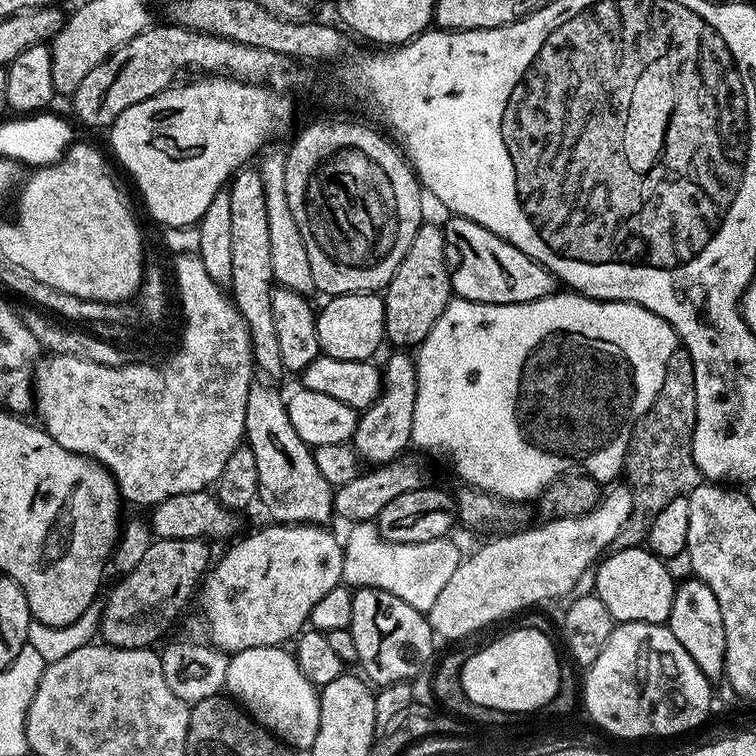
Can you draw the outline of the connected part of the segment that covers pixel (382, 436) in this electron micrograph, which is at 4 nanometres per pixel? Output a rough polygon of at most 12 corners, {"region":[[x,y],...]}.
{"region":[[396,350],[351,445],[368,466],[412,444],[416,362]]}

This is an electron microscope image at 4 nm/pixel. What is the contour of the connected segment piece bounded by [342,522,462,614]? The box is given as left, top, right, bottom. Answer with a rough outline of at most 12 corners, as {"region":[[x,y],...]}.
{"region":[[375,523],[342,540],[344,580],[425,614],[462,552],[395,544]]}

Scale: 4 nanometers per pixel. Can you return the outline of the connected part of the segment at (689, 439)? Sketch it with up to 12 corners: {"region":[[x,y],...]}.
{"region":[[678,346],[632,426],[623,466],[637,547],[662,506],[702,483],[692,453],[694,362]]}

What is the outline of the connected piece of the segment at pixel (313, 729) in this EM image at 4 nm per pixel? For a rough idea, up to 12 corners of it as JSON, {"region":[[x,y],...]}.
{"region":[[287,647],[231,653],[224,687],[289,749],[311,749],[317,685]]}

